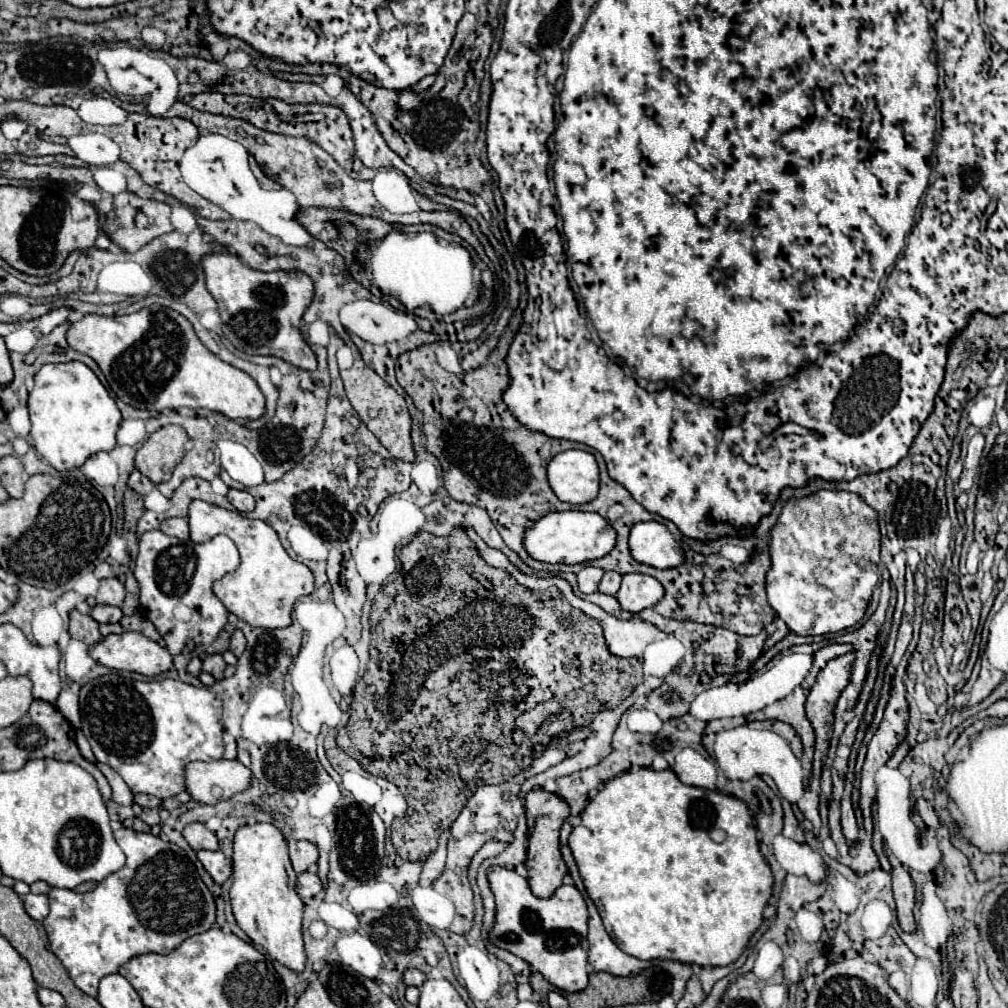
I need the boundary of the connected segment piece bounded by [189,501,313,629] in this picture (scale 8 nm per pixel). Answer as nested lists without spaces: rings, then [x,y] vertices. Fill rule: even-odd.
[[[193,501],[189,505],[189,527],[191,541],[207,543],[211,537],[221,533],[227,535],[241,553],[241,565],[213,585],[213,593],[229,613],[237,615],[253,627],[263,629],[279,629],[291,625],[293,603],[313,593],[313,573],[307,565],[287,555],[271,525],[265,521],[253,521],[239,511],[229,511],[205,501]]]

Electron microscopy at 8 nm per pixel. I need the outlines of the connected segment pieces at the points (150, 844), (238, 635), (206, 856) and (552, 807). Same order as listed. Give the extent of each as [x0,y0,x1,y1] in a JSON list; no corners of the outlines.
[[43,829,215,997],[231,629,247,657],[197,849,231,885],[525,789,569,897]]

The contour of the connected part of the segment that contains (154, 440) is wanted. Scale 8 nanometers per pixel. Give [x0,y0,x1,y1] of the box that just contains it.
[135,425,187,485]

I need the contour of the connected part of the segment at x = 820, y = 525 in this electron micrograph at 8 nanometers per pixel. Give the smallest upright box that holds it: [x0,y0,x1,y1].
[767,489,881,635]

